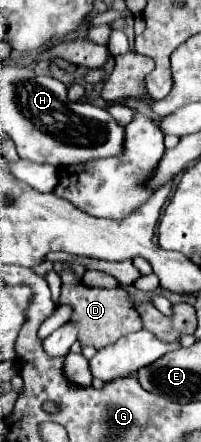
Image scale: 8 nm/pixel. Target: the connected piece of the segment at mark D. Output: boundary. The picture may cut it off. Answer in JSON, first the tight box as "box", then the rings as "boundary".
{"box":[60,271,142,349],"boundary":[[[64,271],[62,273],[62,295],[60,295],[60,305],[66,305],[70,303],[74,307],[74,313],[72,313],[72,321],[78,325],[78,341],[82,347],[96,347],[96,349],[102,349],[106,345],[112,345],[116,343],[120,337],[132,333],[132,331],[138,331],[142,329],[142,321],[138,317],[138,313],[134,311],[134,305],[130,303],[128,299],[128,293],[122,291],[122,289],[86,289],[82,287],[80,283],[72,283],[72,273],[70,271]]]}

